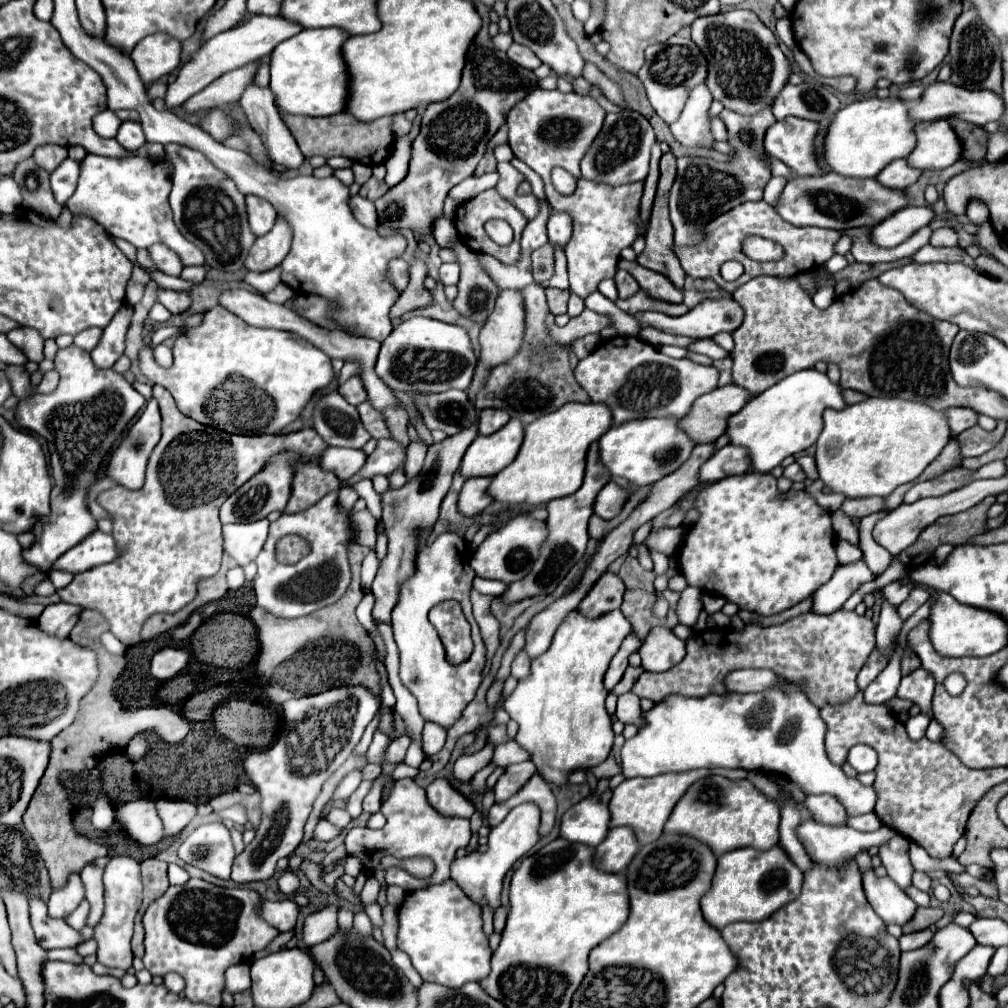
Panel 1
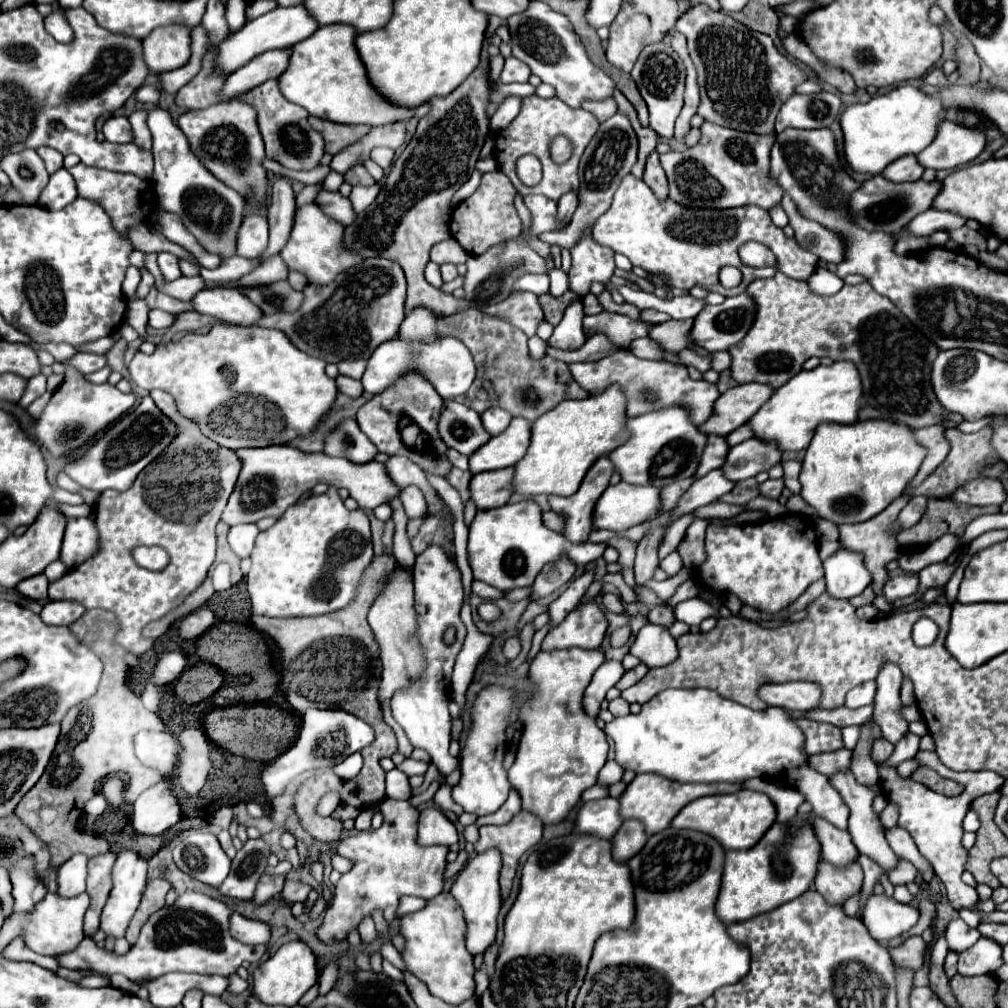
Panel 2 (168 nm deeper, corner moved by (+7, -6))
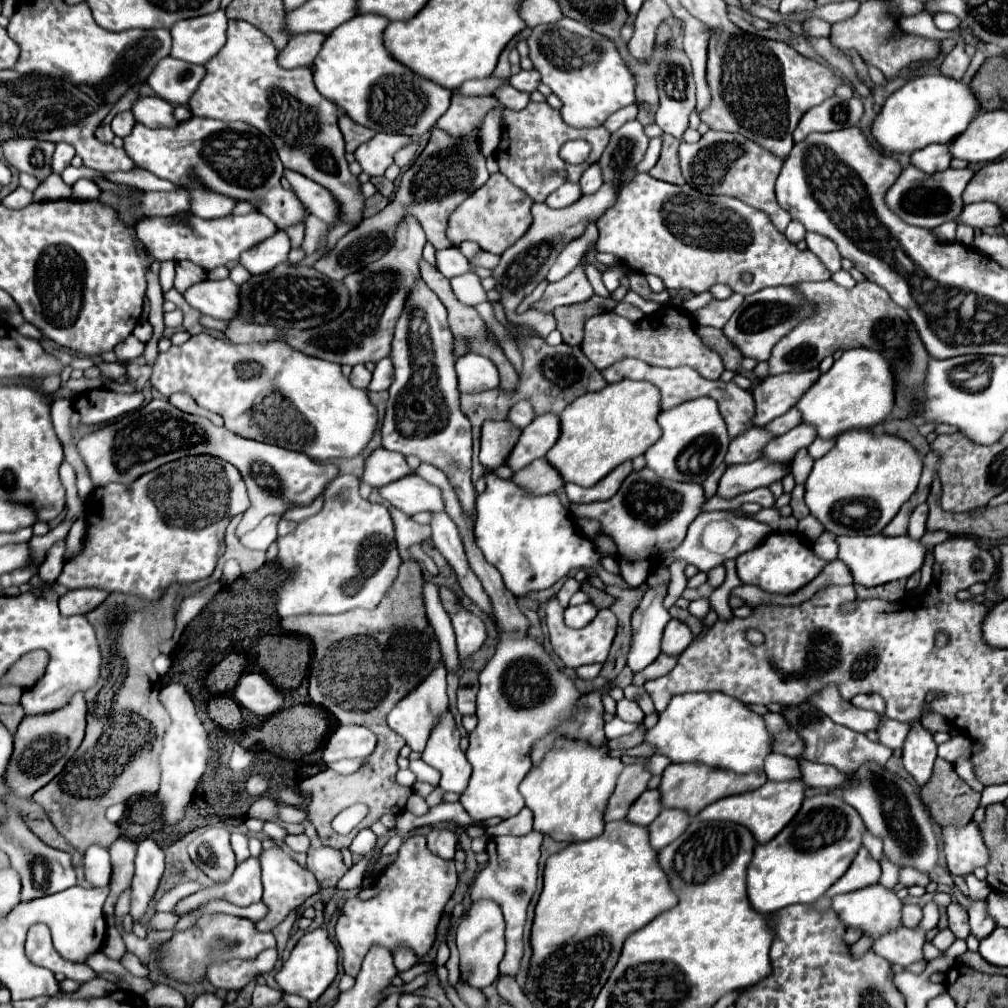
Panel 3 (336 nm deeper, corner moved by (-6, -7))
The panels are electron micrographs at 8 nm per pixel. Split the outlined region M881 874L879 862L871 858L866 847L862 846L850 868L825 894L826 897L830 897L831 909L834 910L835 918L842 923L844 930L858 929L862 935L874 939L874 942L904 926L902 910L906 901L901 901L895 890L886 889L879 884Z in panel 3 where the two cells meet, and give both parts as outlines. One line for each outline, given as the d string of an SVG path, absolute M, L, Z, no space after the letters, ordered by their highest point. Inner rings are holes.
M866 847L859 849L854 861L846 873L835 881L826 891L825 896L830 899L842 895L850 894L853 891L861 890L863 887L879 884L881 878L881 866L874 858L871 858Z
M881 884L863 887L861 890L850 894L838 895L831 899L831 909L834 910L835 918L842 923L844 930L858 929L862 935L867 935L877 942L883 935L891 934L904 926L903 907L906 901L898 898L895 890L886 889Z

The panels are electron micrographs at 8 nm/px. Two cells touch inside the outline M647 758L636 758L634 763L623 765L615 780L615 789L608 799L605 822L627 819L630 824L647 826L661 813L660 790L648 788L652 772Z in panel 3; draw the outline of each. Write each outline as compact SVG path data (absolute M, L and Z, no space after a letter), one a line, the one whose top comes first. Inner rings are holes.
M636 758L634 763L623 765L618 779L615 780L615 789L608 799L606 812L602 814L605 822L625 819L633 803L644 791L647 791L648 781L653 776L647 766L647 760L647 758Z
M658 788L650 789L644 791L640 798L633 803L625 818L630 821L630 824L647 826L649 823L654 822L661 810L663 808L660 790Z

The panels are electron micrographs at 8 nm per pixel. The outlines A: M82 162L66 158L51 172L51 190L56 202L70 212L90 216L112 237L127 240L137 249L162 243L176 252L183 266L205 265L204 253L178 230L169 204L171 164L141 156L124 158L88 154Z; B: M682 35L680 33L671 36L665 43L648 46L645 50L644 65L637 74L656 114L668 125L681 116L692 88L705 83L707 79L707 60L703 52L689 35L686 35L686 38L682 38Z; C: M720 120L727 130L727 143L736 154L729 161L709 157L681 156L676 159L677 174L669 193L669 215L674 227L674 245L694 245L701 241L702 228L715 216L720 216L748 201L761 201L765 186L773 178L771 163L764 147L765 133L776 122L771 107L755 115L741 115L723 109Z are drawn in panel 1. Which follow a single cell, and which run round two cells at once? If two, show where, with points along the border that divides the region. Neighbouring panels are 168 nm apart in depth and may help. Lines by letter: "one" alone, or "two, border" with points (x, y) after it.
A: two, border (79, 162), (76, 187), (65, 206)
B: one
C: one

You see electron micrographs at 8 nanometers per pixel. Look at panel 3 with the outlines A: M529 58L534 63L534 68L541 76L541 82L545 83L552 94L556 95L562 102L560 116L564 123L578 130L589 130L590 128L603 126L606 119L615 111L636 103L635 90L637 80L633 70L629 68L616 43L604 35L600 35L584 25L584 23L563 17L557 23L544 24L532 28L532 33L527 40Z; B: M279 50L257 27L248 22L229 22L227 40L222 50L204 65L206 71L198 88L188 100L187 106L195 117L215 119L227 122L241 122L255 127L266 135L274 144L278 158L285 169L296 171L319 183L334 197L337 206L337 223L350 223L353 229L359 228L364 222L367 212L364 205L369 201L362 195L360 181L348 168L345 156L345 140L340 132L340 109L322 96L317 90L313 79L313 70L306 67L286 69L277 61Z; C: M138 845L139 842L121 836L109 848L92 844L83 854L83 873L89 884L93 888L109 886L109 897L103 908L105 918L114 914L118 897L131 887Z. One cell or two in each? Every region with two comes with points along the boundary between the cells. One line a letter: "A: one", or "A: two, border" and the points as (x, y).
A: one
B: one
C: two, border (109, 848), (110, 867), (109, 885)

